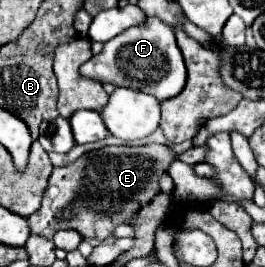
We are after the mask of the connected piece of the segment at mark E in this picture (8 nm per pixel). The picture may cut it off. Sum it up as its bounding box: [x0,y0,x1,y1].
[28,145,178,239]

